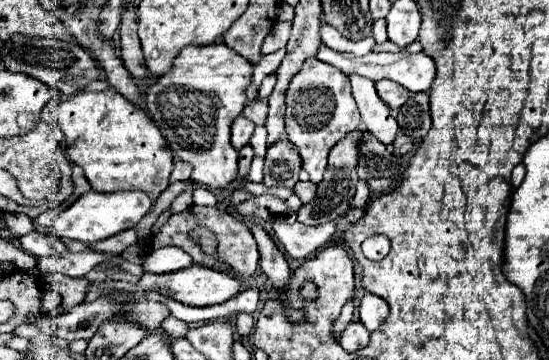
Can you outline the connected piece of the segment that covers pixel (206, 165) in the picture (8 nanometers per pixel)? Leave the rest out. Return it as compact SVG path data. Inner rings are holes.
M223 43L185 47L173 61L171 71L159 77L143 93L151 119L161 129L171 151L193 165L191 181L225 189L237 179L237 151L231 145L231 121L249 103L245 87L251 83L253 65ZM169 87L171 97L169 99Z

